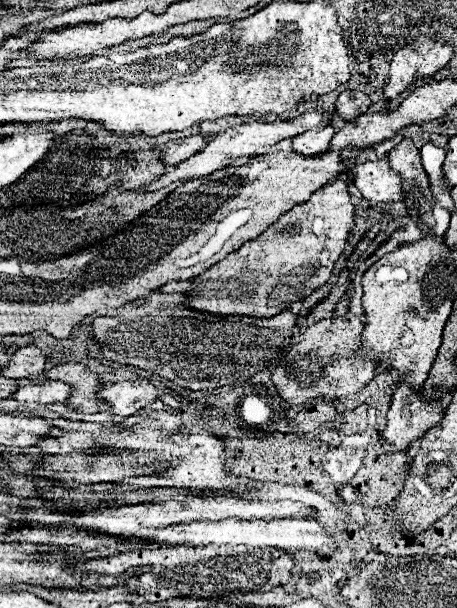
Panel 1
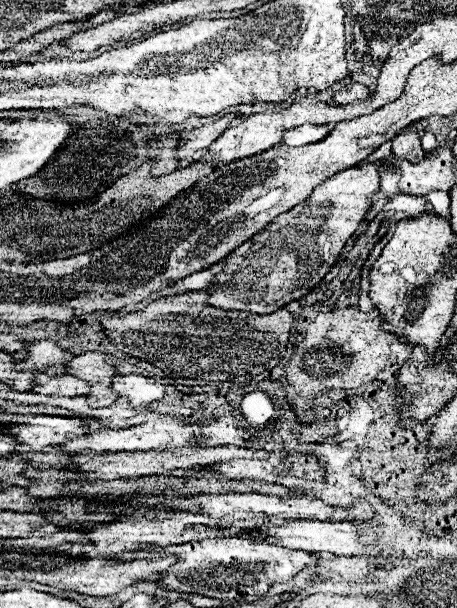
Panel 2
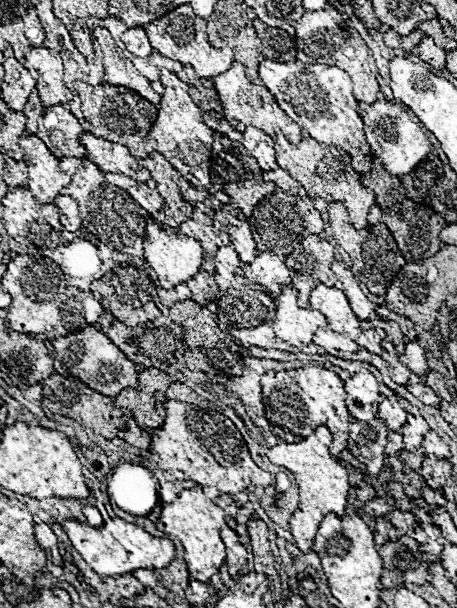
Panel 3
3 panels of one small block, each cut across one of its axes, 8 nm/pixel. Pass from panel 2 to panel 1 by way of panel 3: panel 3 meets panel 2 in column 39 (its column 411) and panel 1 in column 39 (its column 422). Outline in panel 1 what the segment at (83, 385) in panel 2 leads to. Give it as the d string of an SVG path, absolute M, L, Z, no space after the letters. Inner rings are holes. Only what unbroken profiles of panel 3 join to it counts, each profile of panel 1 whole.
M42 382L42 384L28 384L18 388L10 398L18 402L38 402L38 404L54 404L64 402L70 396L70 386L64 382Z

